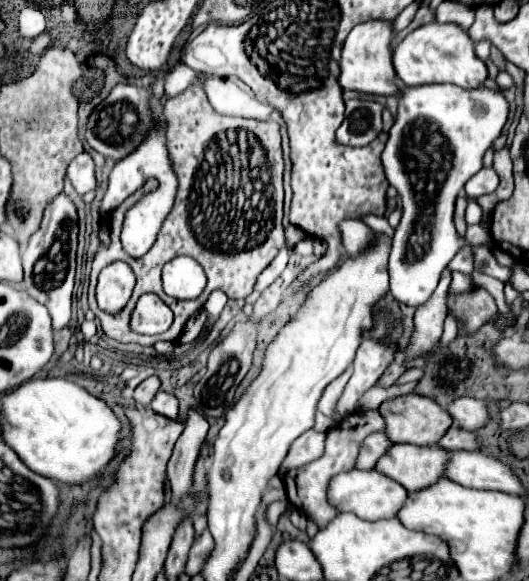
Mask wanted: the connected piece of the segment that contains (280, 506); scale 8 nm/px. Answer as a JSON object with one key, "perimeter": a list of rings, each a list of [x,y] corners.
{"perimeter":[[[282,499],[282,501],[274,501],[274,503],[268,507],[268,515],[266,515],[268,521],[270,521],[272,525],[276,525],[276,523],[278,523],[278,517],[286,511],[286,507],[288,507],[288,501],[284,501],[284,499]]]}

